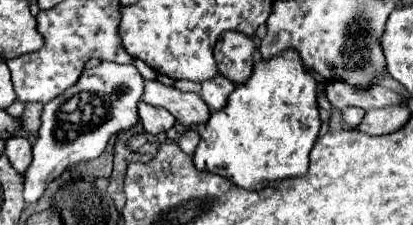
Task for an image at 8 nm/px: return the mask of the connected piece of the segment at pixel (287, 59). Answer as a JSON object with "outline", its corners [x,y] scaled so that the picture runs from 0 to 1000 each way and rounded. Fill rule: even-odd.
{"outline":[[[683,231],[659,267],[630,267],[610,347],[557,418],[547,480],[508,507],[470,720],[475,747],[533,773],[600,844],[634,809],[731,782],[775,551],[765,347],[726,284],[717,231]]]}

